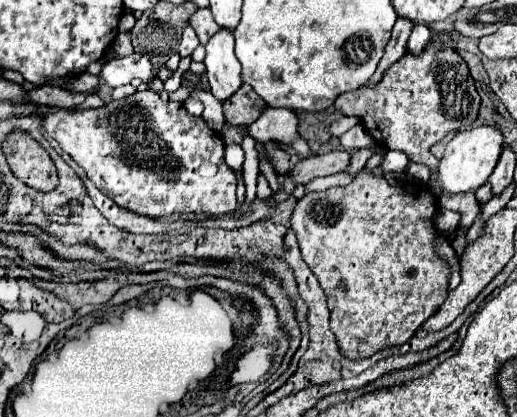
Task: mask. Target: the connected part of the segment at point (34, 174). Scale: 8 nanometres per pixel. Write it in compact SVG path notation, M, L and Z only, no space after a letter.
M13 129L3 141L3 153L13 175L23 183L39 191L57 187L57 171L49 153L29 133Z

